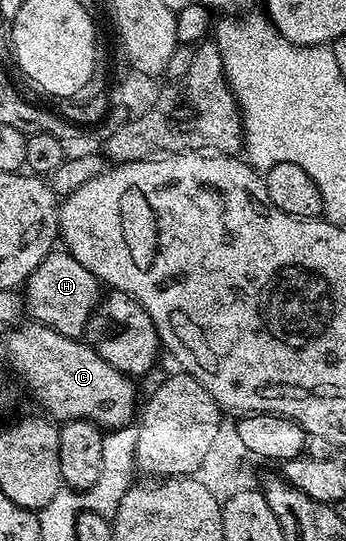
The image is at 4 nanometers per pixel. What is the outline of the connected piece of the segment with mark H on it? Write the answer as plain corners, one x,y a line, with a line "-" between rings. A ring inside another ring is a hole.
54,248
50,250
39,266
31,272
29,279
24,283
23,302
38,319
42,326
50,326
52,330
57,330
63,336
81,338
88,331
89,320
93,317
99,303
102,301
102,283
97,281
94,274
75,256
64,248

